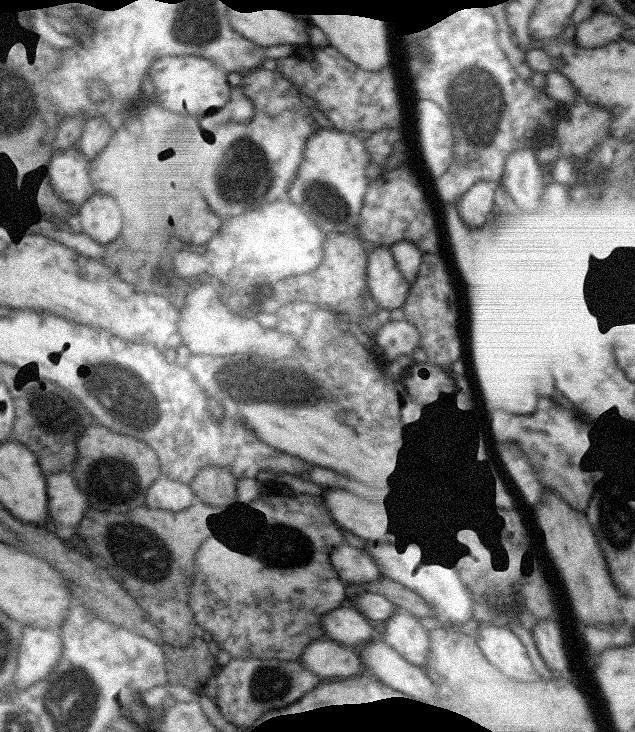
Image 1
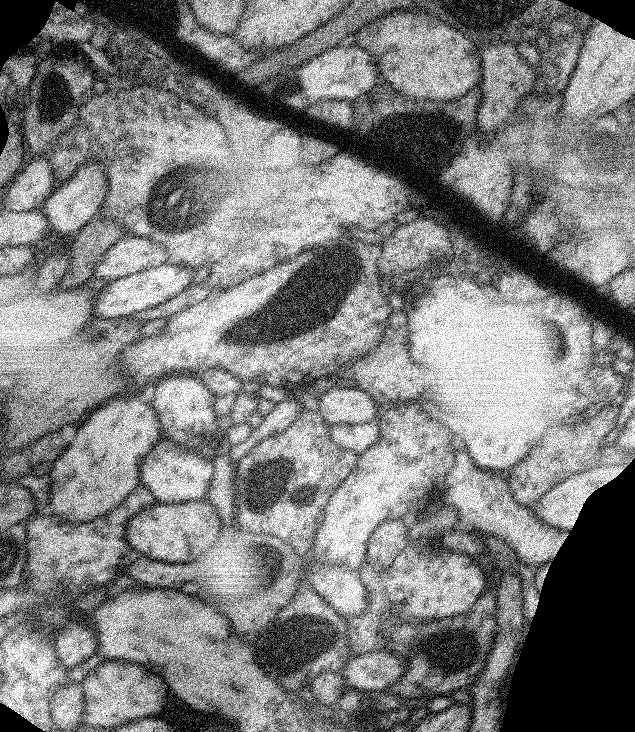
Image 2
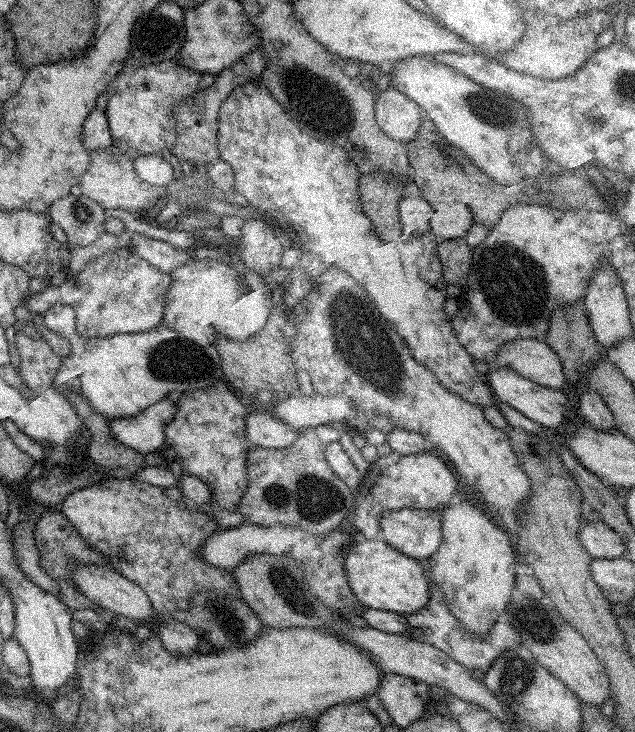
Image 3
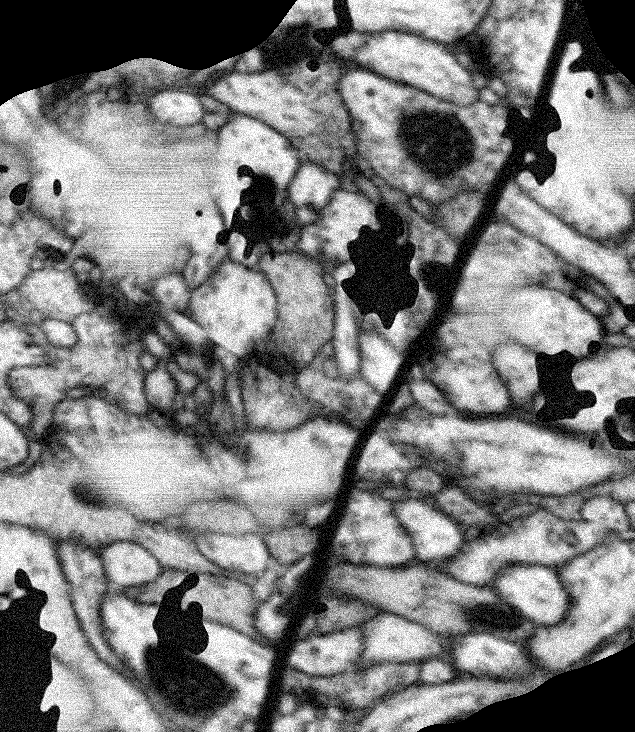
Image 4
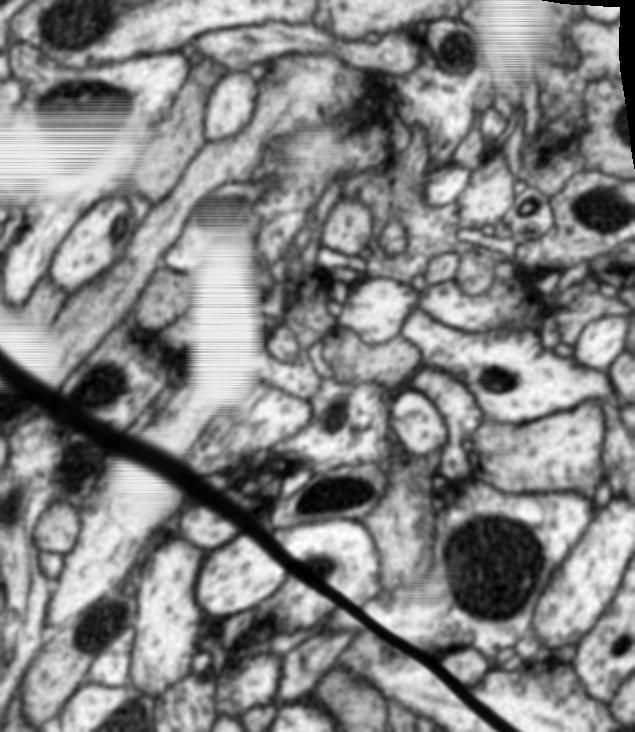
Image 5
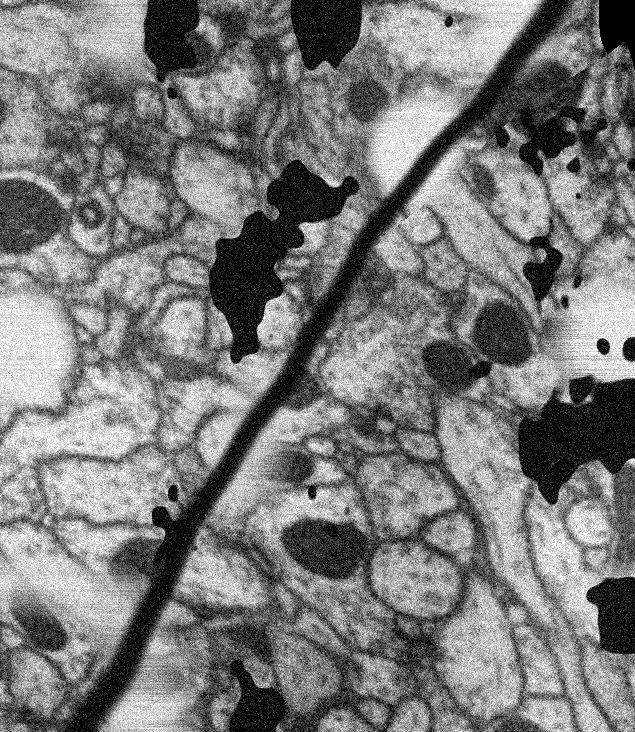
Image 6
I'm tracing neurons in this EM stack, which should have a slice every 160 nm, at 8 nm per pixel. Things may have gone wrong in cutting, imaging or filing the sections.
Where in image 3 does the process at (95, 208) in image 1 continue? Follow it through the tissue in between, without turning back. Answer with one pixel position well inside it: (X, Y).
(153, 169)

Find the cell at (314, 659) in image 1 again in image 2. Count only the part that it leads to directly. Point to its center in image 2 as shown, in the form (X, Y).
(32, 184)

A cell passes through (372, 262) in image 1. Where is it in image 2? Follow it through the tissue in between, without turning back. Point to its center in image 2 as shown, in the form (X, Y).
(339, 405)

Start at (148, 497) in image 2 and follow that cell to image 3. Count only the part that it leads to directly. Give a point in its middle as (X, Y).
(436, 626)

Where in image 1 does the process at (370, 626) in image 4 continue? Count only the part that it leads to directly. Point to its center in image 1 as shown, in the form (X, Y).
(392, 668)

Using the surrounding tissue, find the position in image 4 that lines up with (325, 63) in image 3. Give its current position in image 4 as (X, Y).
(53, 516)

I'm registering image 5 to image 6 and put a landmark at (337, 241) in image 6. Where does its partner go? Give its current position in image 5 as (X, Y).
(303, 230)

